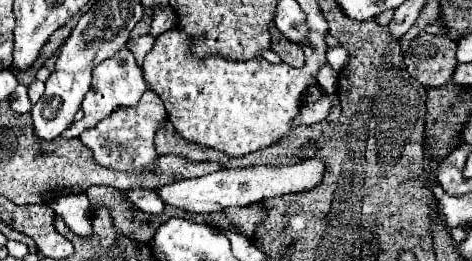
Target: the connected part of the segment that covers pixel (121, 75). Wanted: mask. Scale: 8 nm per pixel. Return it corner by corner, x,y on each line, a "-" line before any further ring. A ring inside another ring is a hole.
121,48
113,58
103,60
95,72
93,72
93,84
91,90
87,92
87,96
83,98
83,118
79,122
73,122
67,132
63,132
63,138
79,138
85,130
97,126
103,118
107,118
111,112
115,112
121,106
135,106
141,98
141,94
147,90
147,84
143,80
143,72
141,68
135,64
135,58
127,52
127,48

